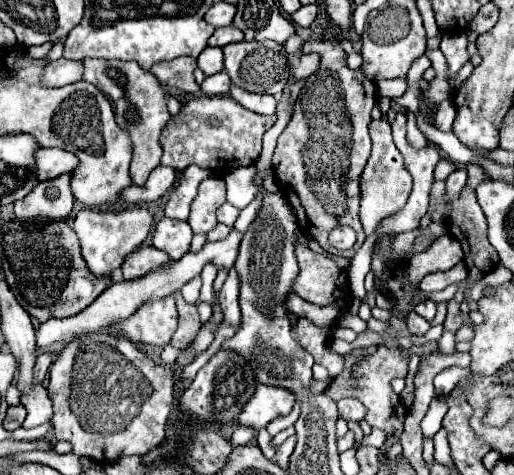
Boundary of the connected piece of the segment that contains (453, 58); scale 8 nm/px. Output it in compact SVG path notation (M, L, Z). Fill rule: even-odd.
M458 34L458 36L442 36L440 42L440 50L444 52L448 64L448 81L458 74L458 70L464 66L464 62L468 60L466 54L466 34Z

